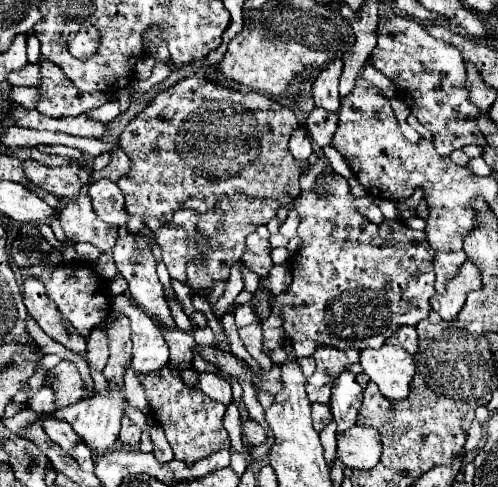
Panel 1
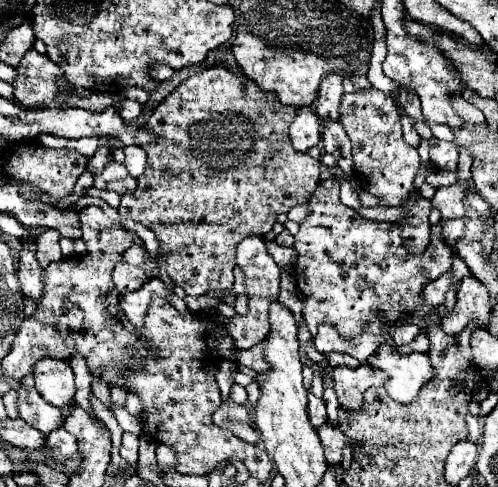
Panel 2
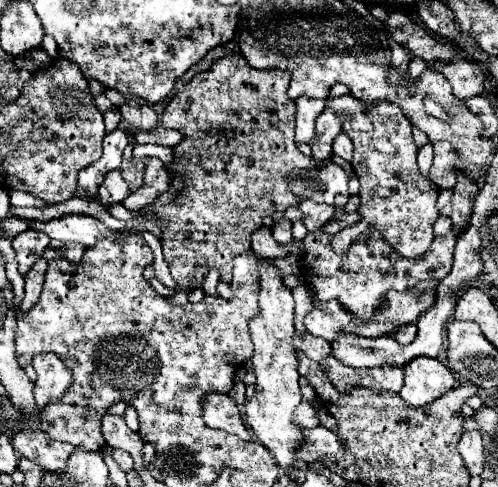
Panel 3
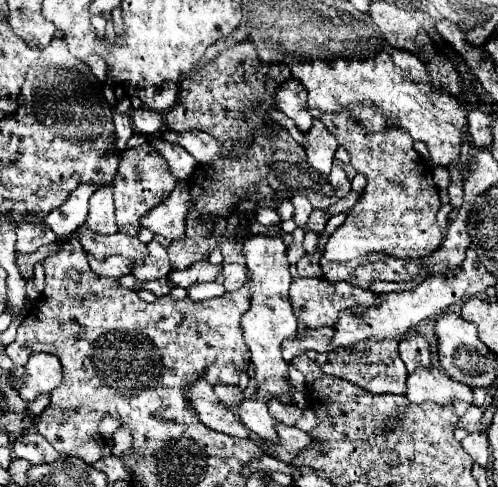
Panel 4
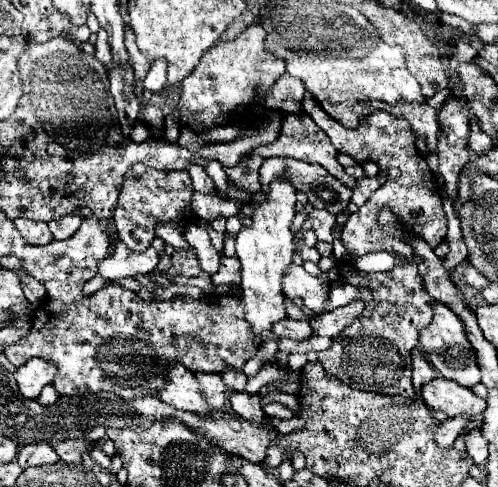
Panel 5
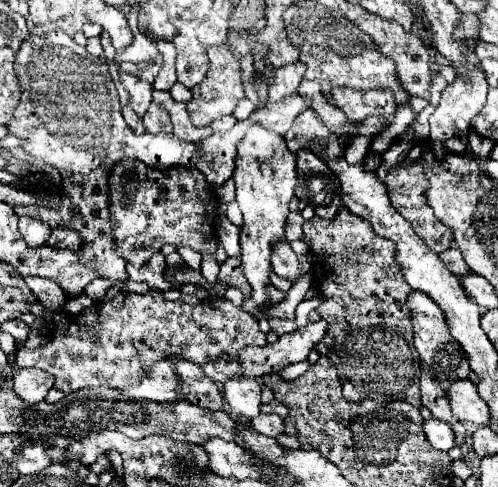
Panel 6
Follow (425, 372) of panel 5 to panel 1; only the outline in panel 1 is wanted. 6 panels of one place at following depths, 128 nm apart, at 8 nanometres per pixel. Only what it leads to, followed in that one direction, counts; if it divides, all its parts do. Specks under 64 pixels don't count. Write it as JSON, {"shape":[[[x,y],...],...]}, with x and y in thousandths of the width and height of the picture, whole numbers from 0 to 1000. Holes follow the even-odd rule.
{"shape":[[[811,669],[811,674],[795,678],[795,686],[783,694],[783,702],[787,702],[787,706],[799,706],[803,715],[811,715],[811,719],[819,719],[819,723],[831,727],[835,715],[839,715],[839,686],[835,686],[835,674]]]}

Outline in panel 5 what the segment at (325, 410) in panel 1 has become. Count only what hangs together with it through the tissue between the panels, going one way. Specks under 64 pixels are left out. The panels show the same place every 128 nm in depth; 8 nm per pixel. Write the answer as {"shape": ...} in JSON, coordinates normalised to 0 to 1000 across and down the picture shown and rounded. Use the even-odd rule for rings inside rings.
{"shape":[[[558,825],[534,830],[534,834],[530,834],[530,846],[534,846],[534,854],[542,854],[542,858],[566,858],[566,862],[578,862],[578,858],[590,854],[586,842],[578,842],[570,830],[558,830]]]}

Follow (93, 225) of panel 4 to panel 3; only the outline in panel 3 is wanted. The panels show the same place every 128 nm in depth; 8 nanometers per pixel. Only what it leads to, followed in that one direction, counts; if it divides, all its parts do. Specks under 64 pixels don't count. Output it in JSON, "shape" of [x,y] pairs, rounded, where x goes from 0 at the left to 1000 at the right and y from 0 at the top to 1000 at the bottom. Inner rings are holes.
{"shape":[[[225,349],[197,394],[197,415],[209,427],[221,427],[225,419],[241,419],[257,402],[257,378],[249,378],[249,366],[241,361],[241,349]]]}

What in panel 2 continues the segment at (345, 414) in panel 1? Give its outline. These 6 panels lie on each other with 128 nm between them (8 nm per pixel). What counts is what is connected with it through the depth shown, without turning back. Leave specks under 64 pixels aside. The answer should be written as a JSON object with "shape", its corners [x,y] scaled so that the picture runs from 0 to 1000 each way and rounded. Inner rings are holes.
{"shape":[[[679,752],[671,756],[671,801],[679,825],[699,842],[719,842],[727,834],[727,809],[743,795],[765,795],[779,772],[763,762],[723,752],[715,760]]]}

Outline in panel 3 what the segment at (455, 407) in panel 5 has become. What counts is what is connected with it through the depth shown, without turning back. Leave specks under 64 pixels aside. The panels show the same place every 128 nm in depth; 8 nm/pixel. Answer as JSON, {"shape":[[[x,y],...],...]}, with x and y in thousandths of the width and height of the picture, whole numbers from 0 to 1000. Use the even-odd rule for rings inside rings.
{"shape":[[[843,731],[811,752],[811,797],[803,813],[815,830],[851,834],[900,801],[916,797],[920,780],[912,768],[876,735]]]}

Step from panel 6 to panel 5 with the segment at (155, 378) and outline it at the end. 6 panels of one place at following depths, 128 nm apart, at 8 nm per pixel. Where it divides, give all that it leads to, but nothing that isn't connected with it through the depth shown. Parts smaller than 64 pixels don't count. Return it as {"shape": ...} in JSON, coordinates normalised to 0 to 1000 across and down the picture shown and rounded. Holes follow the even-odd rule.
{"shape":[[[349,747],[333,756],[333,789],[313,813],[349,838],[410,850],[418,830],[410,830],[410,813],[402,813],[398,797],[402,793],[394,789],[394,772],[386,772],[378,756]]]}

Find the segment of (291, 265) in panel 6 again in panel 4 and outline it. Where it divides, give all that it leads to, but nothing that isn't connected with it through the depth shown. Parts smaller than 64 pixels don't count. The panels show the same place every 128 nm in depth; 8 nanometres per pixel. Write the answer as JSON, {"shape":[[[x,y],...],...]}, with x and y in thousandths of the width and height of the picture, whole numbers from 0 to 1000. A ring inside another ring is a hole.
{"shape":[[[590,567],[586,583],[582,583],[578,612],[582,612],[582,624],[586,624],[598,657],[606,657],[614,669],[639,674],[639,669],[671,669],[679,657],[679,645],[687,637],[739,632],[739,624],[747,624],[747,616],[755,616],[755,604],[743,595],[727,595],[719,587],[707,587],[699,579],[659,579],[651,571]]]}

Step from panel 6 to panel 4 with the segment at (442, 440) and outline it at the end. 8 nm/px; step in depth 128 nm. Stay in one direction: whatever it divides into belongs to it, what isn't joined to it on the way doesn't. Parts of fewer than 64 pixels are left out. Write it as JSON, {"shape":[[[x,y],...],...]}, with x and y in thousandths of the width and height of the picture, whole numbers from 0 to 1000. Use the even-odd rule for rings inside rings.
{"shape":[[[944,834],[936,842],[932,854],[924,854],[924,862],[916,867],[916,879],[932,879],[944,887],[954,887],[964,883],[964,858],[968,858],[968,842],[960,834]]]}

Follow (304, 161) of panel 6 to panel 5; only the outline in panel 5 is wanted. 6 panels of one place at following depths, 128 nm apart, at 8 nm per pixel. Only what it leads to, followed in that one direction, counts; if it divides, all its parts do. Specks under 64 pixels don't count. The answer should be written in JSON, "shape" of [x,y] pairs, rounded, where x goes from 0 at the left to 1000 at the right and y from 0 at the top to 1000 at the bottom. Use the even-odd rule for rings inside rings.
{"shape":[[[538,324],[538,329],[530,329],[530,337],[522,345],[526,386],[534,386],[554,361],[578,361],[594,378],[594,390],[610,394],[631,427],[651,427],[671,444],[683,439],[699,423],[703,402],[707,402],[707,390],[691,386],[691,378],[683,378],[683,370],[675,370],[643,337],[618,337],[618,333],[602,333],[602,329],[590,329],[590,324]]]}

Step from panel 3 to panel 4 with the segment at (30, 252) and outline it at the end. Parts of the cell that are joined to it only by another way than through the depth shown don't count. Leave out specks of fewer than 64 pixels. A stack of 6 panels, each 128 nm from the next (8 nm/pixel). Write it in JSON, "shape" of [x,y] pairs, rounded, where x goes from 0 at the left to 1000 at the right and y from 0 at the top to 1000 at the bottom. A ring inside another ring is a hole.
{"shape":[[[40,456],[32,464],[32,517],[60,522],[72,517],[88,501],[108,501],[116,489],[92,460],[60,460]]]}

